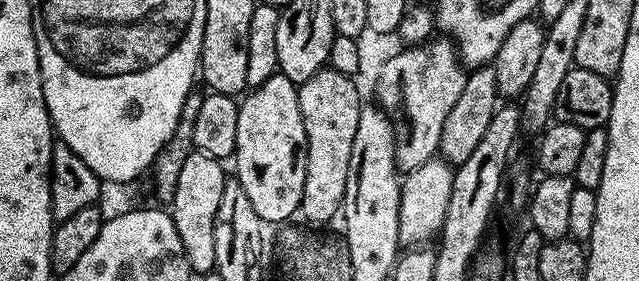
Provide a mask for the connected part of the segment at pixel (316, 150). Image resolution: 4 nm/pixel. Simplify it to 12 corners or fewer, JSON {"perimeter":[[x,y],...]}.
{"perimeter":[[324,66],[297,88],[300,214],[342,214],[363,98]]}

